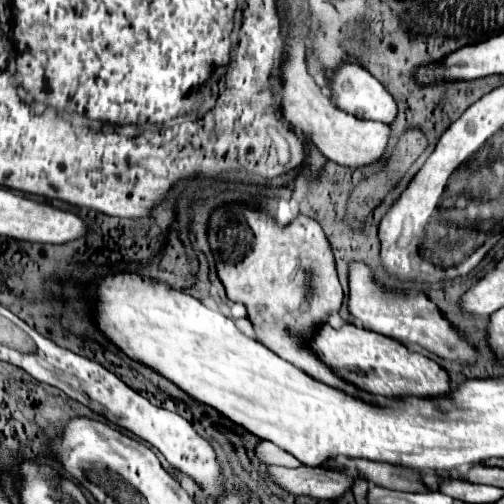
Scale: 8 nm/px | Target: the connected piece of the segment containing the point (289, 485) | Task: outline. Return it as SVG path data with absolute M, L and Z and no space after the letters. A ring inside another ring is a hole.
M344 462L342 468L282 468L266 466L270 480L292 496L310 496L314 500L334 500L352 490L354 480L362 478L354 464Z

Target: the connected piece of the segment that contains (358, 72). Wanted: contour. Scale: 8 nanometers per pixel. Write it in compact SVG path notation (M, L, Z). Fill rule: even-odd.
M342 62L340 66L336 66L328 76L326 76L326 86L334 98L334 104L356 116L356 118L364 118L364 120L378 120L384 124L390 124L396 116L396 102L394 98L386 92L386 88L360 64L356 62Z

